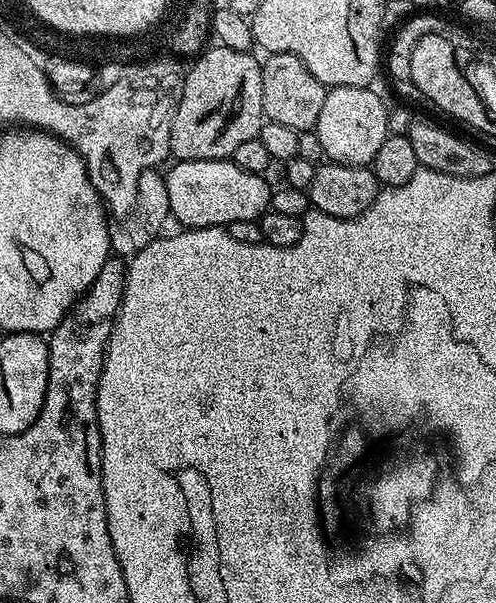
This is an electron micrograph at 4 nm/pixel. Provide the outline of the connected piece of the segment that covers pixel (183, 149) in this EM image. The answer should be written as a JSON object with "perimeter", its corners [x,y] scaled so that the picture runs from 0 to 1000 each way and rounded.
{"perimeter":[[[421,76],[387,106],[389,114],[371,121],[373,141],[365,144],[365,161],[349,191],[341,250],[351,267],[460,265],[488,235],[520,231],[526,224],[526,207],[534,199],[526,100],[502,86]]]}

